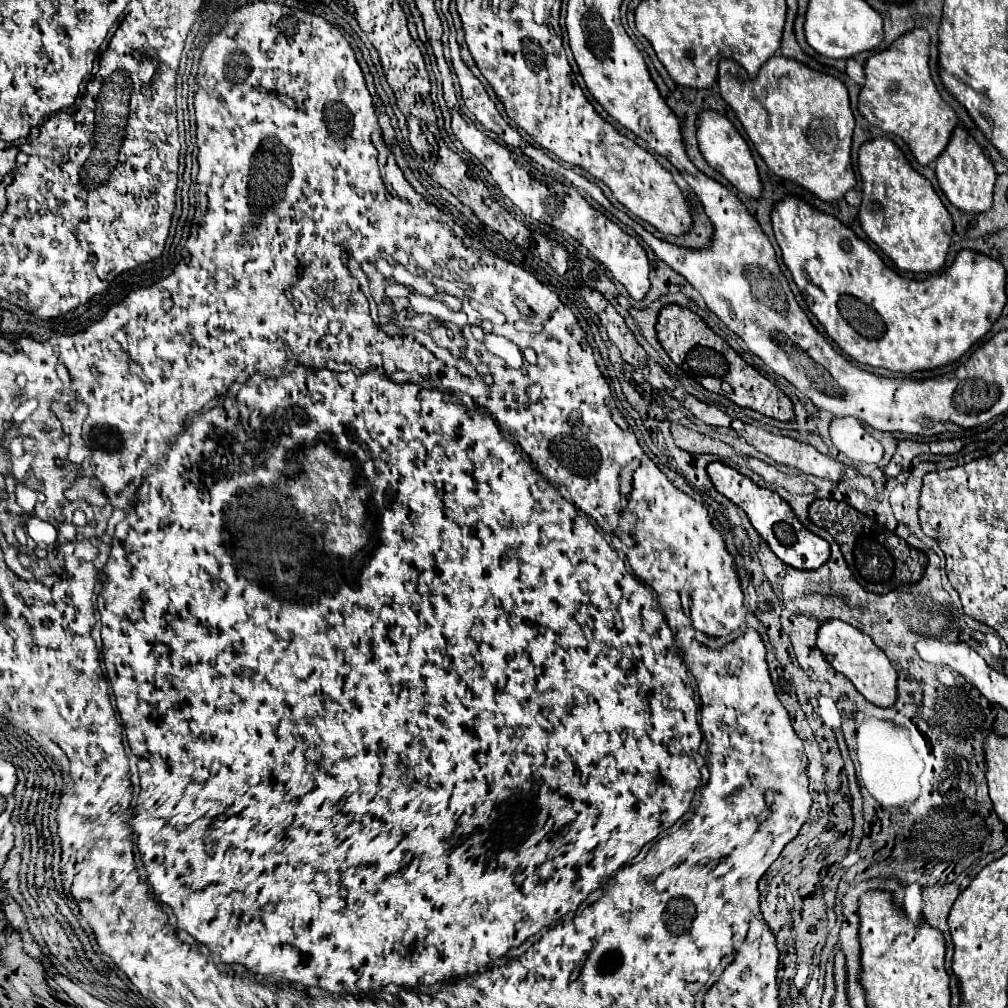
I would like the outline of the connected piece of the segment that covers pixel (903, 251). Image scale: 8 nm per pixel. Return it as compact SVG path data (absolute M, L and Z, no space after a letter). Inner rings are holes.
M885 137L867 141L859 149L859 173L863 179L863 203L859 221L867 237L889 255L899 269L933 273L945 265L951 245L953 219L931 183L903 157L903 151Z

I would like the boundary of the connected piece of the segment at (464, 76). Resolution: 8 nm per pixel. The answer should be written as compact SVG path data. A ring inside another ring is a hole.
M451 31L451 39L449 39L449 47L451 47L451 61L453 61L453 69L459 77L459 85L461 85L461 95L463 101L467 105L467 109L475 115L475 119L489 131L495 131L495 135L505 141L507 145L521 146L521 143L515 141L522 140L519 137L513 137L513 127L499 115L495 103L489 99L483 83L469 71L469 67L461 61L459 57L459 45L455 41L455 31Z

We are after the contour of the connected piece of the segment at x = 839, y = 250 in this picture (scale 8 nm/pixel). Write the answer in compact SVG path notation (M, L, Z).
M785 195L773 205L771 211L773 233L781 247L783 263L793 275L797 289L809 305L809 311L825 327L827 335L839 345L839 349L857 363L871 367L885 367L889 371L913 373L923 369L937 369L965 355L999 319L1005 297L1005 269L999 261L973 251L961 251L955 263L925 281L913 281L897 275L889 269L873 247L859 239L837 217L825 215L803 197Z

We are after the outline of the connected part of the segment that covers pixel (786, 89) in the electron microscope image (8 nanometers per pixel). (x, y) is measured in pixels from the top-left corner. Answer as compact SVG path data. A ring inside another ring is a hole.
M783 55L771 57L761 67L755 79L749 79L747 71L741 65L737 65L733 59L723 59L719 63L717 81L719 81L721 97L737 113L751 143L755 145L757 153L763 157L763 161L773 173L797 185L803 185L823 201L841 199L849 189L855 187L857 179L851 165L851 137L853 137L855 117L843 81L839 81L833 75L815 71L795 59L787 59Z

